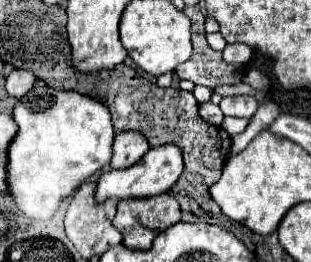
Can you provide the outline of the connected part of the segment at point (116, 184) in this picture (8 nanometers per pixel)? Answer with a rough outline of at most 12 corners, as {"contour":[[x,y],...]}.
{"contour":[[175,144],[127,170],[107,170],[97,202],[167,192],[183,172]]}

